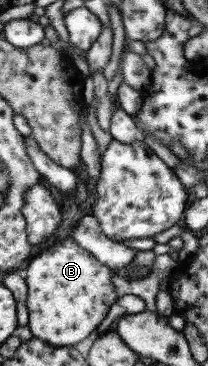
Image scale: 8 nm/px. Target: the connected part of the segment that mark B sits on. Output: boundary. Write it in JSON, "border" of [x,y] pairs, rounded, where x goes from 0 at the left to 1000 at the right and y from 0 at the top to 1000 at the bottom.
{"border":[[[327,648],[202,680],[130,732],[130,768],[144,784],[144,899],[168,921],[264,948],[361,948],[423,926],[500,885],[538,839],[582,811],[548,776],[558,740],[486,708],[462,708],[447,686],[394,675],[375,656]]]}

